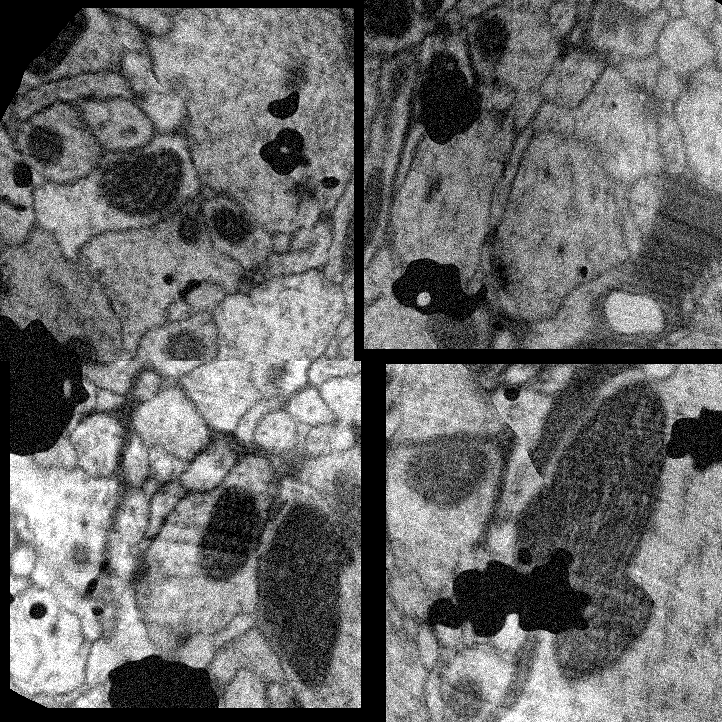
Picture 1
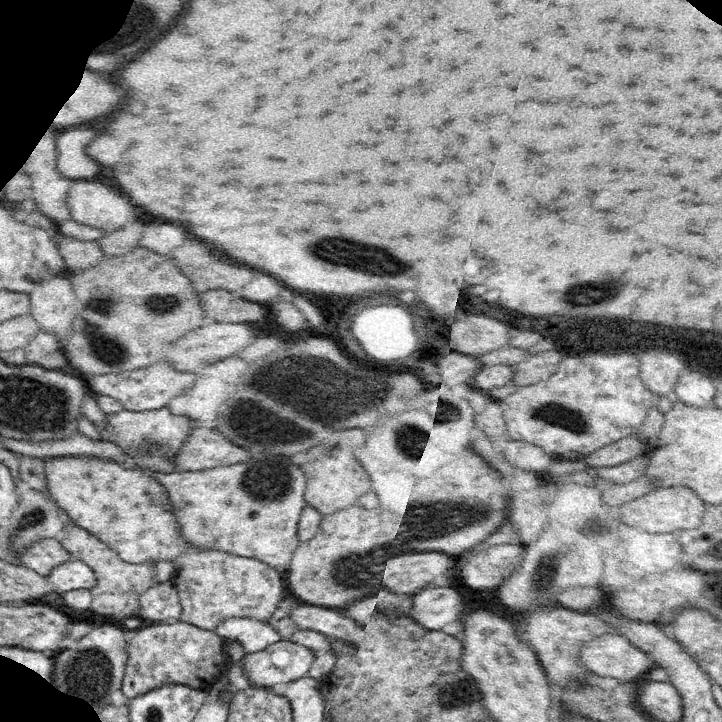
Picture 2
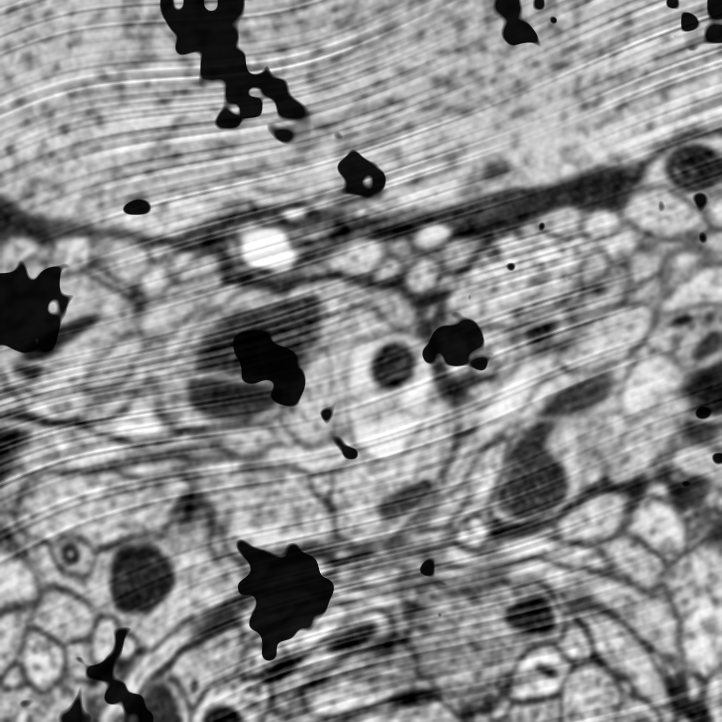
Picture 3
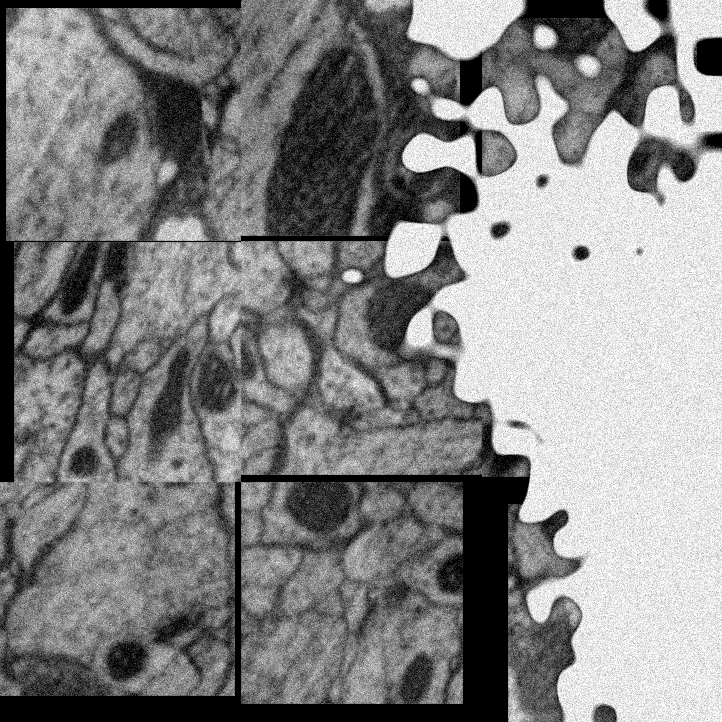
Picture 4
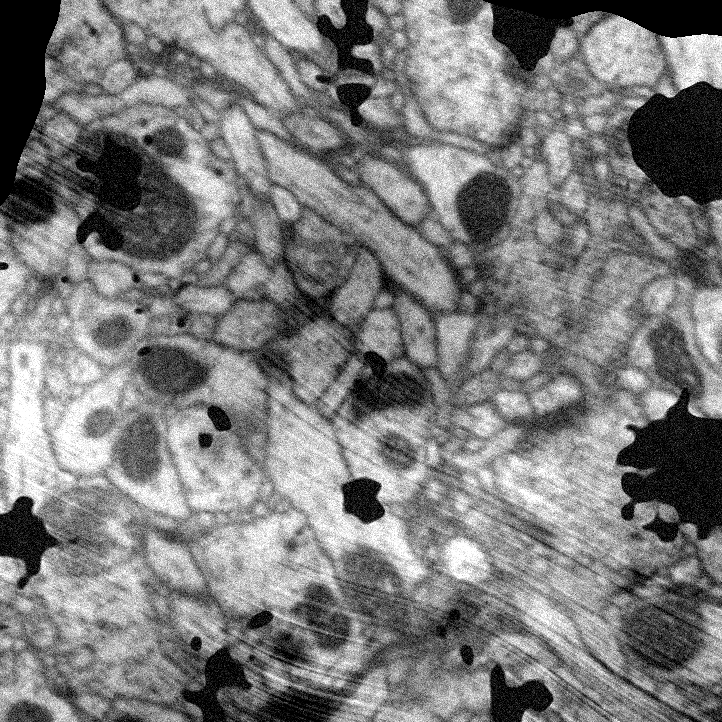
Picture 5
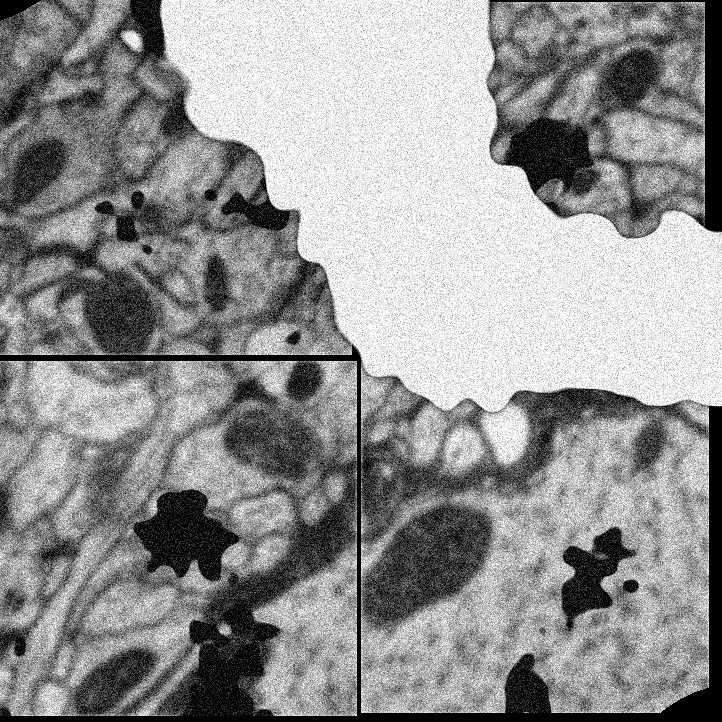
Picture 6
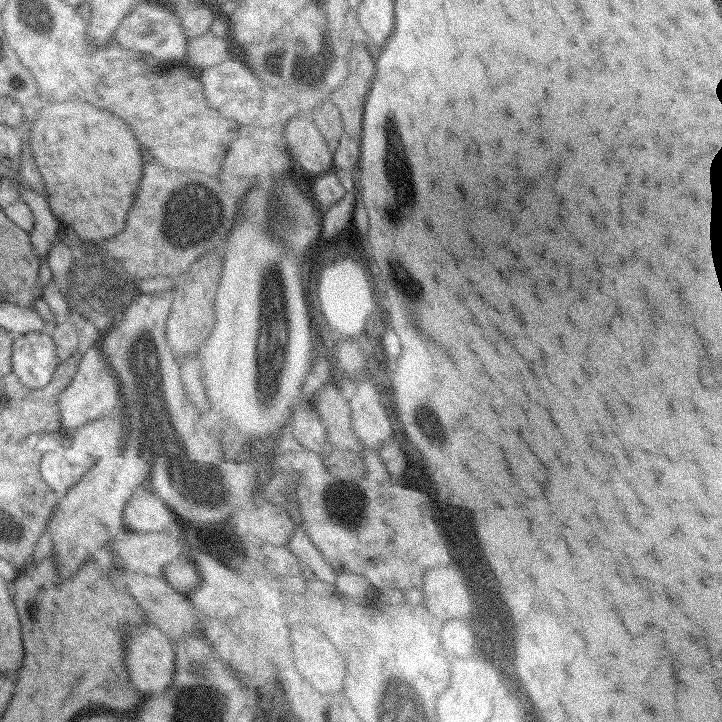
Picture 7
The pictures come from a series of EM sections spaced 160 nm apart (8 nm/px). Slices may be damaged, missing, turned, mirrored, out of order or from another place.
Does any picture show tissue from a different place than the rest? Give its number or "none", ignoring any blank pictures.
5

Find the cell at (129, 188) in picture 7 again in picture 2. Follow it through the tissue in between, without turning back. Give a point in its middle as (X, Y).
(124, 509)

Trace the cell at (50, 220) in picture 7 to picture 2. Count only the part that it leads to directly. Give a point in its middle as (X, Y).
(254, 637)

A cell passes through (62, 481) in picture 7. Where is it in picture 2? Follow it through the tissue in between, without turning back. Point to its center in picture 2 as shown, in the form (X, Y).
(435, 608)

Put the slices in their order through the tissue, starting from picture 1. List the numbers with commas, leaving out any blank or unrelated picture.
1, 4, 6, 3, 2, 7

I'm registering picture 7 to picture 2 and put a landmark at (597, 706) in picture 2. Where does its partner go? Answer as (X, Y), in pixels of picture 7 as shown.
(68, 649)

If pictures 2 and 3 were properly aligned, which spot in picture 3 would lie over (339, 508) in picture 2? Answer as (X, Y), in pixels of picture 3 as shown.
(337, 460)

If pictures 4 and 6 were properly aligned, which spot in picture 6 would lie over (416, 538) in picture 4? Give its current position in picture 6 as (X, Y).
(608, 198)

